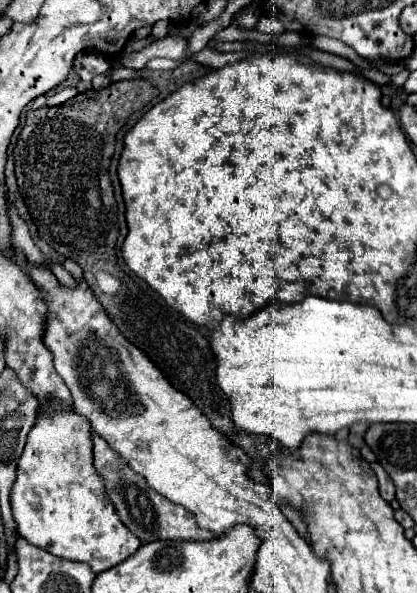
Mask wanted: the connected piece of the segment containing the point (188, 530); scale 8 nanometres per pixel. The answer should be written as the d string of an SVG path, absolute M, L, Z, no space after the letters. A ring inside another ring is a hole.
M92 432L92 454L94 454L94 468L96 472L102 476L104 480L104 488L106 488L106 494L108 498L112 500L120 520L144 542L154 542L154 540L212 540L214 534L210 530L202 530L192 512L188 512L186 508L182 506L176 506L172 504L170 500L166 500L162 494L158 494L156 490L152 490L146 480L136 474L128 462L118 456L116 452L112 452L110 444L106 444L104 438L96 436Z

